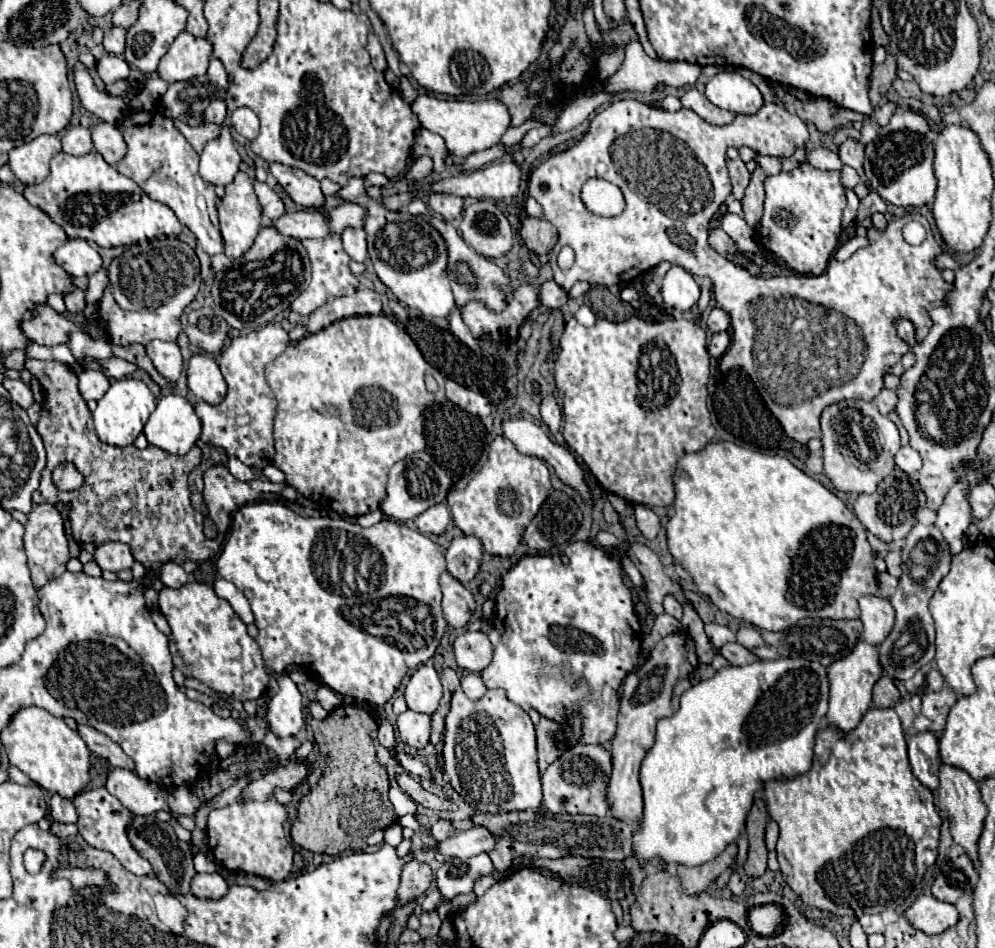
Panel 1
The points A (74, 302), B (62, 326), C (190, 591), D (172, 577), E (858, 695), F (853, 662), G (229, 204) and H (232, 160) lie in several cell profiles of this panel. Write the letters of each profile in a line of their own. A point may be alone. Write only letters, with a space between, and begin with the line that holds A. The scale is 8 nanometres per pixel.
A
B
C
D
E F
G
H

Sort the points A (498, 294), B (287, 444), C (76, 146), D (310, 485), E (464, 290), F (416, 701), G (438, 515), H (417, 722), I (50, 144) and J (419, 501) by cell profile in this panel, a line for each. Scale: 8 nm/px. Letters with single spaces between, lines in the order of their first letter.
A E
B D
C
F
G
H
I
J

